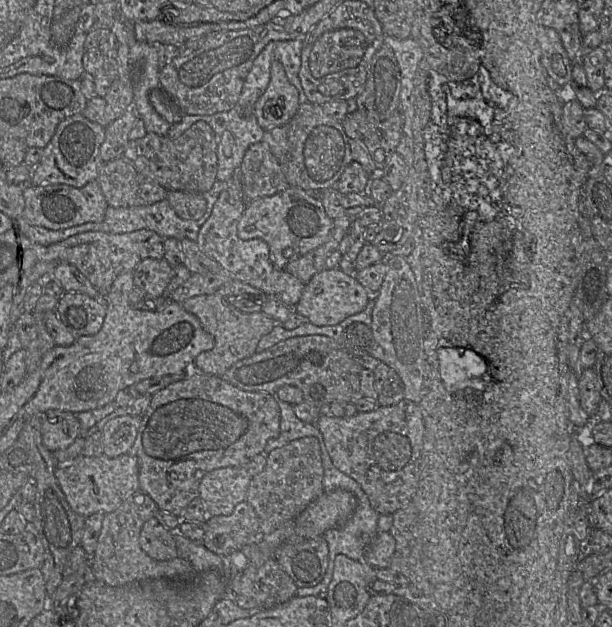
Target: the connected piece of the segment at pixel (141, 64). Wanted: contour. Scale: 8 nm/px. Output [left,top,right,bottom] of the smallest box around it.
[128,28,171,136]

